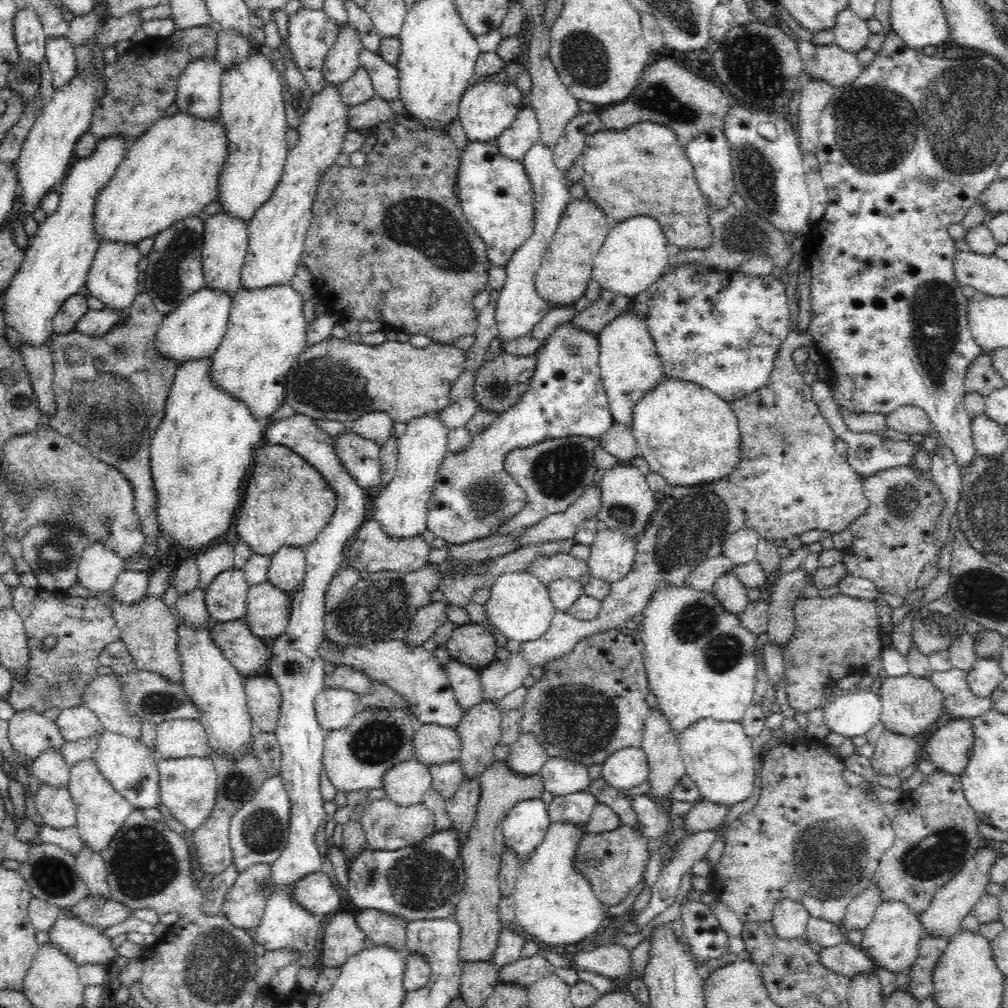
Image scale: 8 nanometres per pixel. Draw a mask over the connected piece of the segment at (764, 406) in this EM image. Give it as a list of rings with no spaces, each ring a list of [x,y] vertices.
[[[793,331],[780,346],[776,367],[767,386],[747,398],[734,400],[729,404],[736,417],[739,432],[738,451],[740,451],[740,458],[732,471],[721,479],[717,478],[698,486],[666,483],[663,488],[664,501],[656,508],[644,532],[637,539],[634,568],[624,578],[610,583],[611,594],[601,601],[601,609],[596,618],[587,622],[577,622],[570,611],[555,611],[549,629],[540,638],[521,642],[520,650],[512,651],[506,660],[502,662],[494,660],[486,667],[480,668],[482,699],[498,701],[505,697],[524,684],[524,678],[532,674],[532,668],[544,667],[548,662],[570,654],[582,638],[590,638],[606,630],[623,630],[627,620],[636,614],[641,614],[646,608],[662,581],[668,581],[676,586],[684,585],[690,574],[698,568],[698,564],[707,558],[719,555],[722,543],[737,530],[750,527],[758,531],[761,537],[774,540],[785,539],[793,534],[800,535],[805,530],[812,529],[826,531],[831,536],[834,532],[846,529],[866,510],[868,500],[863,489],[864,477],[860,473],[855,473],[847,458],[842,458],[838,454],[835,443],[836,433],[832,430],[828,419],[822,415],[818,404],[814,403],[809,385],[794,369],[794,350],[803,345],[813,346],[810,335],[806,331],[802,333]]]

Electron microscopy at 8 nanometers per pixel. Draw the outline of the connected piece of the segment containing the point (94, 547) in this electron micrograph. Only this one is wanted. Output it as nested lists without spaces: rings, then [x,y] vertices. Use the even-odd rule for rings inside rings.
[[[93,541],[80,558],[78,580],[96,593],[112,590],[118,575],[124,570],[124,560],[106,544]]]

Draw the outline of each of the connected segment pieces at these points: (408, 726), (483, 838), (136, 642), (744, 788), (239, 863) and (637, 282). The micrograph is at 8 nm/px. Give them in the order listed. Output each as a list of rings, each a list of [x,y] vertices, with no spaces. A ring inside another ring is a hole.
[[[361,707],[352,722],[341,729],[326,732],[322,763],[336,790],[373,789],[383,786],[384,774],[399,762],[414,759],[414,732],[418,729],[415,716],[406,707]]]
[[[506,759],[495,761],[478,775],[482,791],[478,813],[466,842],[461,845],[461,858],[464,862],[466,884],[463,897],[455,906],[453,916],[460,926],[461,946],[459,962],[484,962],[492,960],[497,948],[498,936],[504,922],[499,915],[501,897],[498,874],[501,856],[505,850],[502,822],[510,810],[524,800],[538,798],[545,791],[544,779],[540,773],[522,775],[506,763]]]
[[[112,592],[112,600],[108,602],[108,607],[111,610],[112,618],[115,625],[121,630],[121,639],[126,643],[129,653],[132,655],[138,670],[154,671],[162,676],[170,679],[170,681],[180,681],[182,683],[183,670],[181,660],[177,649],[177,616],[175,611],[168,610],[162,598],[146,594],[140,602],[127,604],[119,600]]]
[[[702,717],[677,733],[677,737],[685,772],[698,785],[704,801],[733,806],[752,794],[755,776],[753,768],[759,762],[759,757],[752,749],[753,738],[746,734],[741,721]]]
[[[280,773],[266,777],[256,796],[243,804],[230,821],[230,843],[233,863],[242,872],[252,864],[264,862],[272,865],[286,849],[291,826],[291,799]]]
[[[651,216],[630,217],[611,223],[606,240],[594,257],[593,279],[600,283],[601,288],[633,298],[664,274],[671,248],[662,225]]]

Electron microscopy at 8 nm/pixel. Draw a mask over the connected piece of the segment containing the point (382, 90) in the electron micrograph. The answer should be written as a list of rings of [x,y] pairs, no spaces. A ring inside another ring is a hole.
[[[362,48],[360,66],[368,70],[378,96],[387,101],[400,99],[400,77],[396,65],[386,62],[382,55]]]

